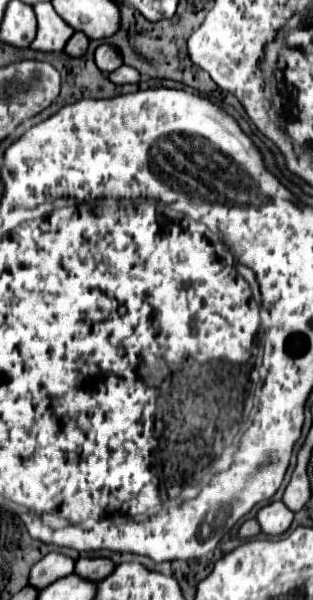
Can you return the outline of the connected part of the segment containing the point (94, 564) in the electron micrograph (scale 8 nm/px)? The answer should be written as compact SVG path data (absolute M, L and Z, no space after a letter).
M79 559L75 565L75 573L89 581L103 581L115 569L111 559Z

